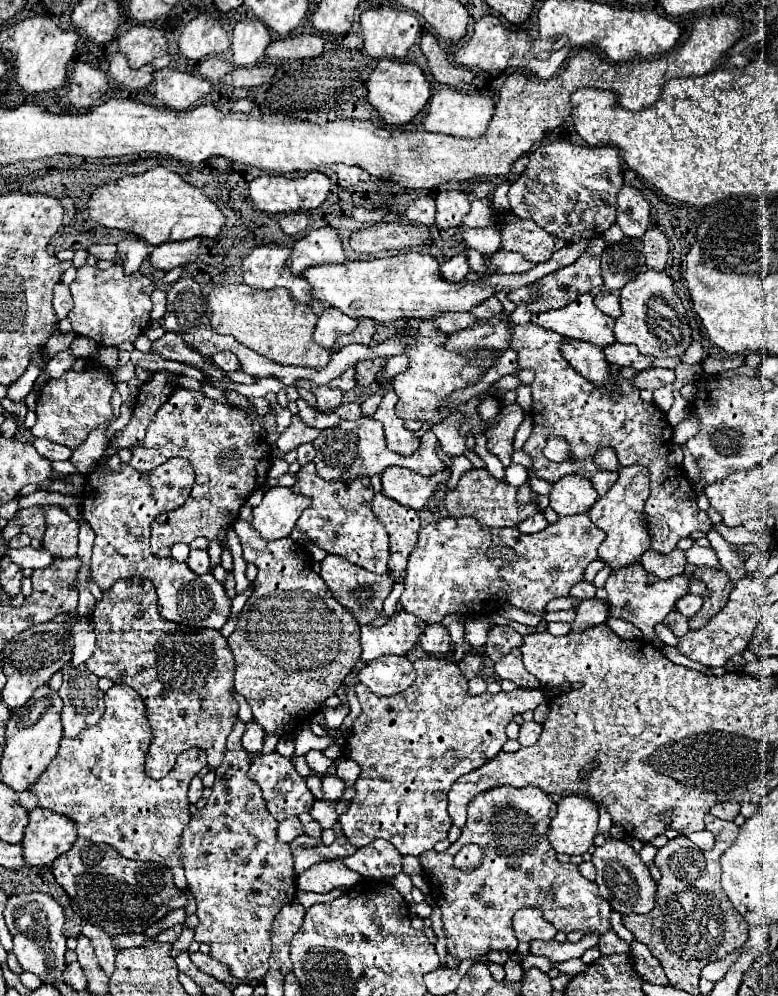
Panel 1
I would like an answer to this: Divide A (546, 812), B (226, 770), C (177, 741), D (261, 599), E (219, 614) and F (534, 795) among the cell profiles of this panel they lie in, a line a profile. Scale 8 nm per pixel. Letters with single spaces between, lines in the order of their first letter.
A F
B
C
D
E

